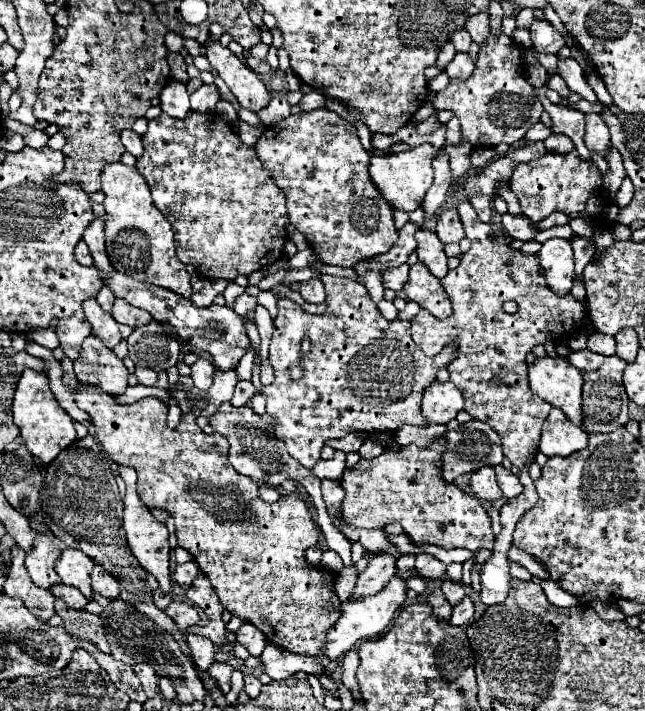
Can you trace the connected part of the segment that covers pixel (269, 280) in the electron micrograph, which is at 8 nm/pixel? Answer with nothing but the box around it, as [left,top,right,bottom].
[258,270,286,291]

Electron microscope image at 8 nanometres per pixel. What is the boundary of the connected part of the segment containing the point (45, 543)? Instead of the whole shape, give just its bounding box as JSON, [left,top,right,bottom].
[26,535,62,589]

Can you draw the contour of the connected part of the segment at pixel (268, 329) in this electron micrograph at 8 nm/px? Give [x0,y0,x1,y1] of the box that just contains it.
[254,305,273,359]

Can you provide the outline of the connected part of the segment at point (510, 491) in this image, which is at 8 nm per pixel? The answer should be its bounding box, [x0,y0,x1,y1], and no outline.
[494,465,522,497]

